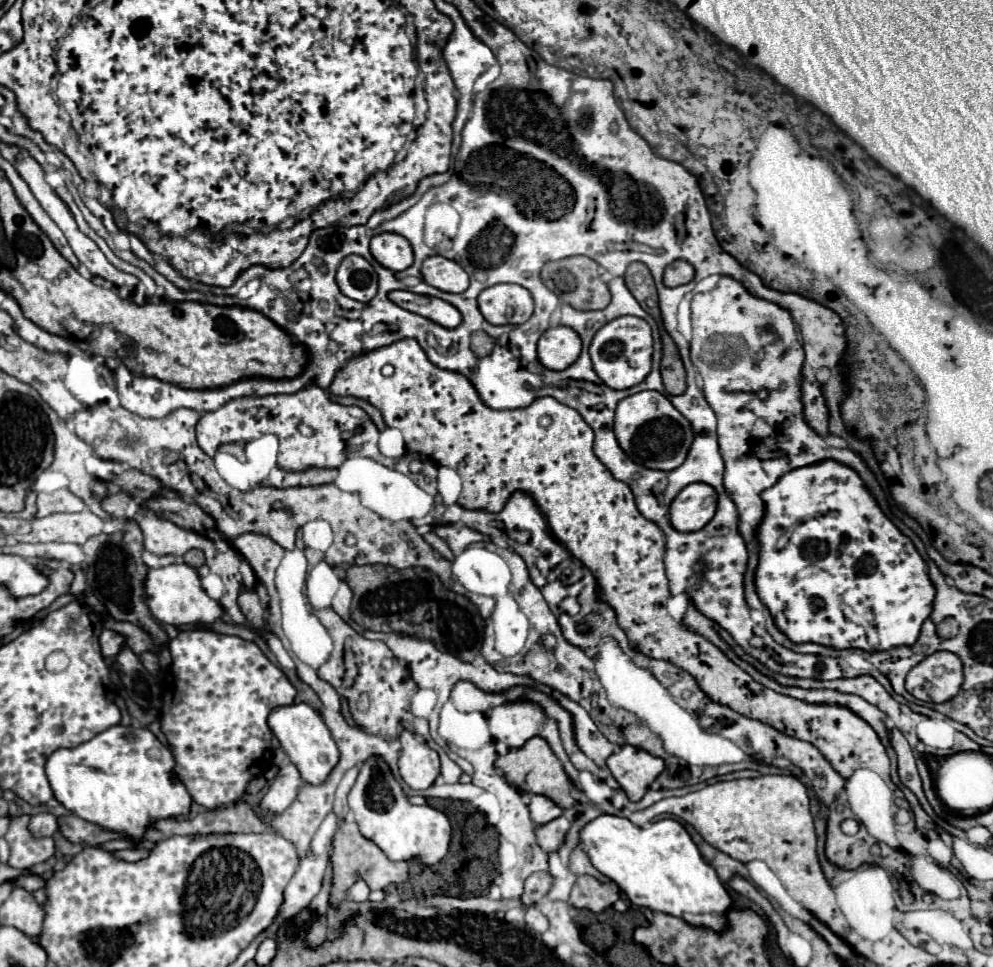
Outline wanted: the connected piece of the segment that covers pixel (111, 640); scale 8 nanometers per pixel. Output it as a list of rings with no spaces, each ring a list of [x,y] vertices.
[[[103,631],[99,635],[99,645],[101,645],[101,655],[103,657],[115,657],[119,653],[119,647],[123,647],[125,639],[113,631]]]

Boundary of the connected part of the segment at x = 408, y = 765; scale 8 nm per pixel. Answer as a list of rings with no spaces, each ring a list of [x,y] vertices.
[[[403,731],[399,755],[399,775],[411,789],[427,789],[439,775],[439,757],[427,743],[419,743],[413,733]]]

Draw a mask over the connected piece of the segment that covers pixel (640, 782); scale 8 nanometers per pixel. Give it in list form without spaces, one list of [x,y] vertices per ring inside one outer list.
[[[625,745],[607,759],[607,767],[627,793],[629,801],[639,801],[655,777],[665,769],[665,763],[643,749]]]

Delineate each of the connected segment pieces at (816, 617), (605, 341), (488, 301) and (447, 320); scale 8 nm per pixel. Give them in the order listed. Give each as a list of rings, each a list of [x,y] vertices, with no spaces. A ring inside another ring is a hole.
[[[823,459],[785,473],[771,489],[761,493],[761,499],[765,513],[755,531],[755,543],[759,543],[755,589],[763,605],[771,611],[775,625],[789,641],[875,651],[875,645],[867,639],[869,629],[877,631],[877,651],[901,645],[911,647],[917,641],[923,621],[933,611],[935,587],[915,545],[885,517],[855,469],[835,459]],[[801,499],[803,503],[805,499],[811,501],[811,505],[805,509]]]
[[[617,317],[603,325],[589,347],[589,355],[593,361],[593,369],[599,375],[599,379],[611,387],[611,389],[629,389],[633,385],[639,385],[651,371],[651,353],[653,353],[653,339],[651,339],[651,327],[647,321],[639,317]]]
[[[513,283],[483,289],[477,297],[477,303],[481,315],[491,325],[521,325],[533,313],[533,299],[529,291]]]
[[[391,291],[389,299],[399,305],[405,311],[417,313],[421,317],[431,319],[433,323],[439,323],[441,327],[455,329],[461,323],[461,313],[447,301],[427,295],[415,295],[411,291]]]

